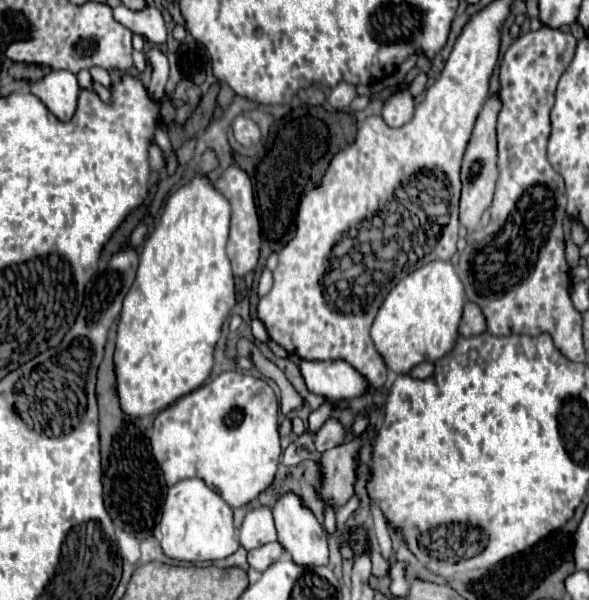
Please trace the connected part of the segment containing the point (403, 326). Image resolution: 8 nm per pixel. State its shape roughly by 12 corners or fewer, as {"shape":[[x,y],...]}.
{"shape":[[450,261],[404,277],[370,337],[408,375],[452,351],[464,287]]}

